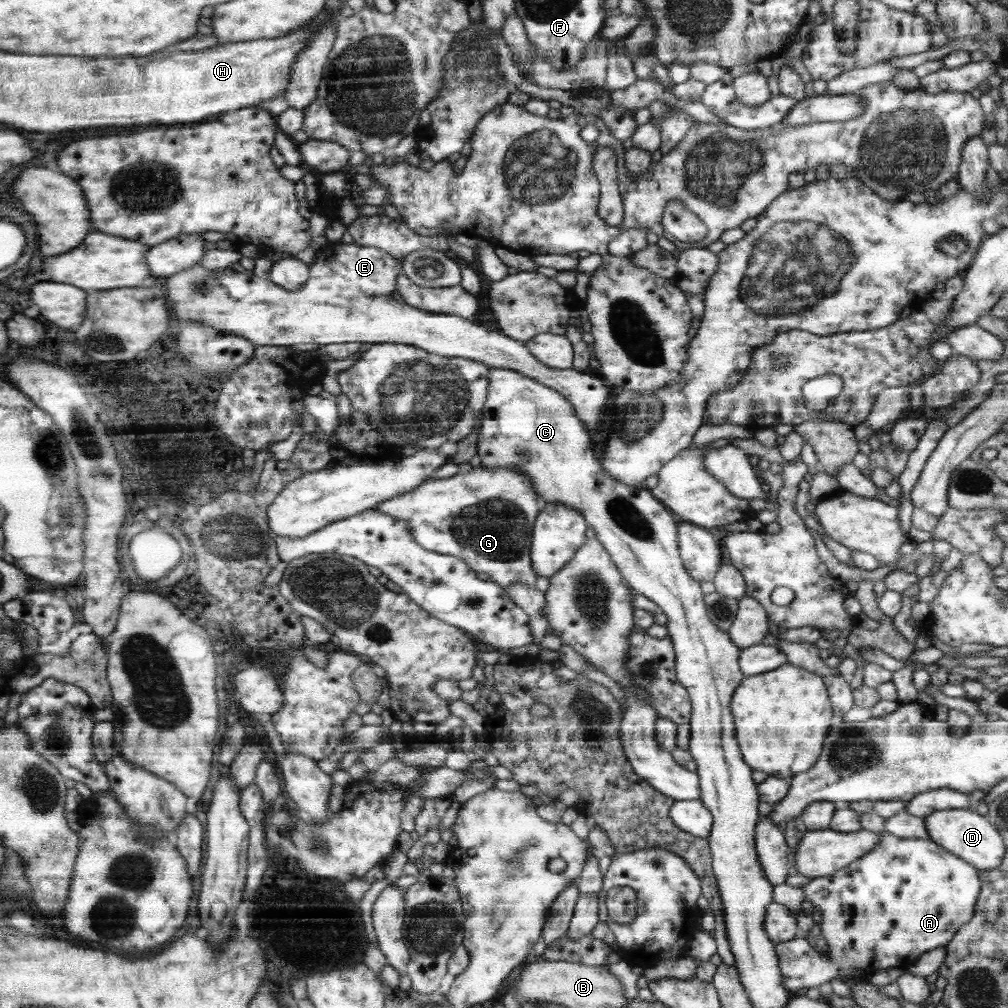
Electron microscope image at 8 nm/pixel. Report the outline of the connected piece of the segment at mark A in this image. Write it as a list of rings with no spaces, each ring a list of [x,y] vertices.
[[[883,831],[879,844],[870,853],[828,877],[810,880],[800,890],[818,912],[822,938],[828,945],[828,956],[820,954],[806,937],[796,938],[796,942],[776,944],[780,973],[792,995],[805,993],[809,988],[845,976],[852,977],[854,969],[870,972],[870,960],[878,968],[890,968],[890,964],[892,967],[894,964],[910,964],[912,967],[914,958],[946,946],[975,917],[975,905],[982,893],[982,880],[979,879],[978,867],[930,838],[902,838]]]

